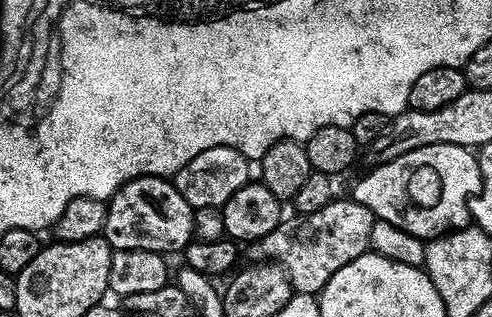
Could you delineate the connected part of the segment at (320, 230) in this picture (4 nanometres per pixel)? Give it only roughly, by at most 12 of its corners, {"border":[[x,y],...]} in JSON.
{"border":[[352,198],[282,219],[252,259],[319,294],[370,251],[375,217]]}

